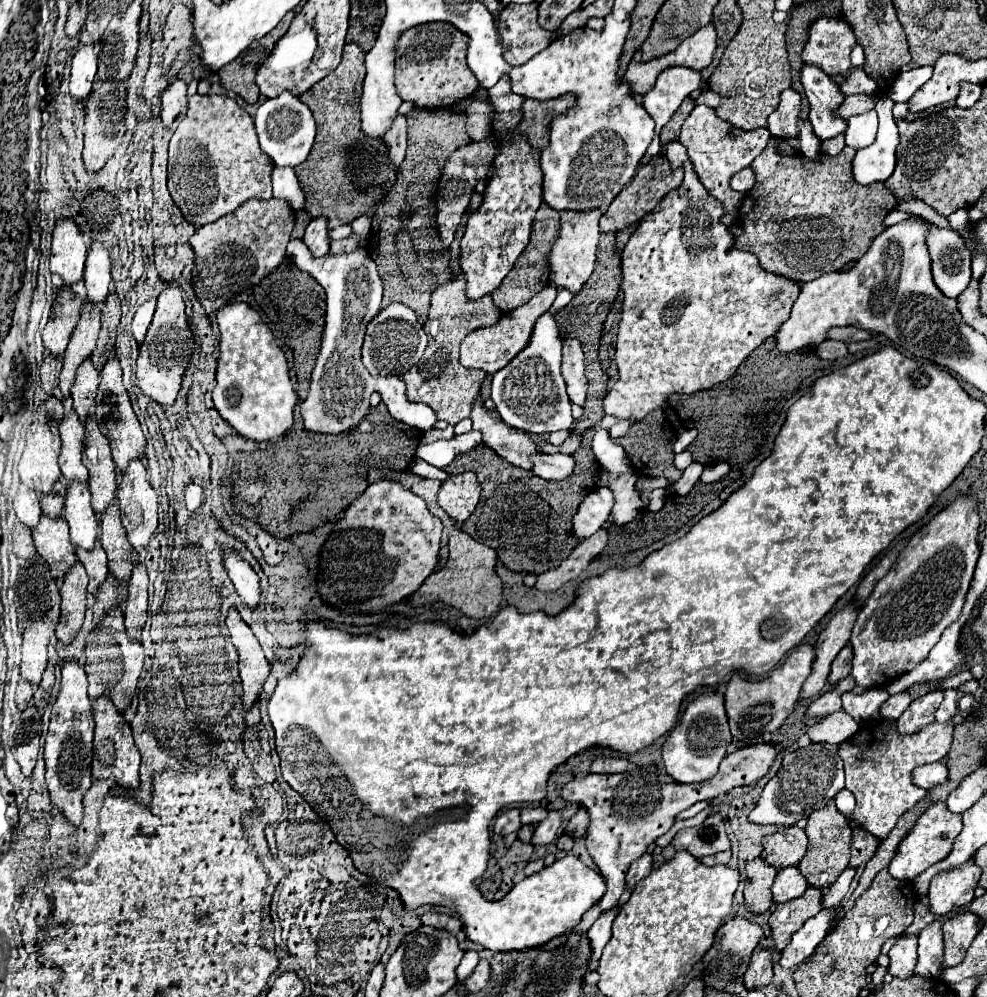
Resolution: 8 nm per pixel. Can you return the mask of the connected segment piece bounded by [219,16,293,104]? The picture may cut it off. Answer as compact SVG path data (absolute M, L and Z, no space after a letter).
M287 16L287 20L281 20L267 36L253 42L243 54L239 54L231 64L227 64L227 68L221 68L219 70L221 84L227 90L233 90L239 96L243 96L245 102L249 104L257 102L259 88L255 84L255 72L261 66L261 62L271 54L275 42L287 32L291 20L293 16Z

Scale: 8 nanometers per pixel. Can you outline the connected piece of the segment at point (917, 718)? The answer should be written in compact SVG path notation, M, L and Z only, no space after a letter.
M939 690L913 700L911 706L897 720L897 732L899 734L915 734L923 726L935 722L935 710L939 708L941 700L943 700L943 694Z

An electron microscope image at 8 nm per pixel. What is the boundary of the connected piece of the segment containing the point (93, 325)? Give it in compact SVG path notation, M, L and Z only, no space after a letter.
M91 304L83 306L83 316L81 316L75 332L71 334L69 346L63 354L63 370L61 370L61 376L59 376L59 380L61 380L59 388L61 388L65 398L69 396L71 386L75 382L77 368L83 364L83 360L87 360L91 356L91 352L97 346L99 318L101 318L99 308L91 308Z

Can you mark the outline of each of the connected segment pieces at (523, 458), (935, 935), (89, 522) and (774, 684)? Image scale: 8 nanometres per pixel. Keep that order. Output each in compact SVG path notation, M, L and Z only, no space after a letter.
M477 398L477 402L475 402L475 408L471 412L471 420L473 420L473 428L483 434L483 442L489 448L493 448L501 458L505 458L507 462L511 462L519 468L531 470L529 456L539 450L531 442L529 436L525 436L521 430L515 430L507 424L501 424L495 418L491 418L485 412L481 398Z
M935 920L919 934L919 958L915 966L915 974L931 980L941 978L943 974L943 934L941 934L941 922Z
M73 484L65 496L65 522L71 528L71 542L85 550L93 550L97 542L97 518L91 508L91 494L87 484Z
M801 644L787 656L787 660L783 660L783 664L773 668L769 676L763 680L751 682L741 678L739 674L733 674L725 692L725 708L729 716L731 734L743 744L753 744L753 742L763 742L767 734L775 732L793 712L801 694L801 686L811 674L813 660L815 660L815 646Z

